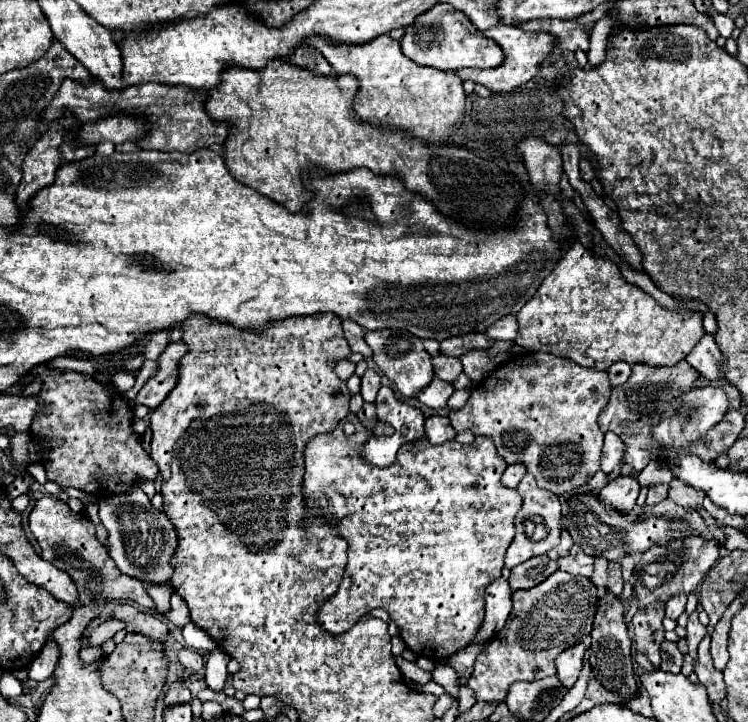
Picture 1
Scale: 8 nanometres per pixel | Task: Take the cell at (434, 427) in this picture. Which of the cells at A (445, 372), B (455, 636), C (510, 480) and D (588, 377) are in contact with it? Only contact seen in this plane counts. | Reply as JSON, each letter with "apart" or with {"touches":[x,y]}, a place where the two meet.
{"A":"apart","B":{"touches":[436,444]},"C":"apart","D":{"touches":[450,424]}}

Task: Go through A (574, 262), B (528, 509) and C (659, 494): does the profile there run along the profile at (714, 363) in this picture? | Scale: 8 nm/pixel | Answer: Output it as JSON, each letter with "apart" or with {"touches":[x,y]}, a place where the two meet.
{"A":{"touches":[694,346]},"B":"apart","C":"apart"}

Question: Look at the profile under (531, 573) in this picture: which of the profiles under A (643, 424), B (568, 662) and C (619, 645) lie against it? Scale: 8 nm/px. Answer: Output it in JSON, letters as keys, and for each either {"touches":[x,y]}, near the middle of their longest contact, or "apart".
{"A":"apart","B":"apart","C":"apart"}

